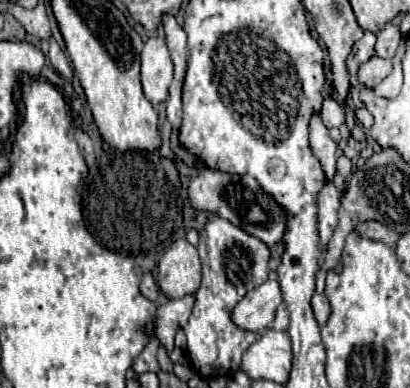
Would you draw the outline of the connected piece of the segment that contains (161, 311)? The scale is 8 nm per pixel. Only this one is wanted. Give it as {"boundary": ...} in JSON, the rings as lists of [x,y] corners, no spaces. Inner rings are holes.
{"boundary":[[[185,295],[181,299],[171,299],[171,301],[167,301],[167,303],[157,307],[157,329],[155,329],[155,335],[157,335],[157,339],[163,343],[163,347],[167,351],[173,349],[175,331],[179,327],[187,325],[187,319],[191,315],[193,303],[195,303],[195,297],[193,295]]]}

